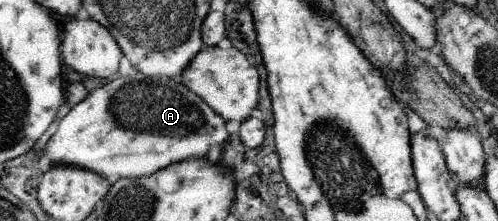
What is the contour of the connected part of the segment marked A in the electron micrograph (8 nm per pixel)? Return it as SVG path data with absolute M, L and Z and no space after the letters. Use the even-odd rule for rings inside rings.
M138 72L132 76L123 77L117 75L113 79L109 79L103 85L95 88L91 93L83 100L80 101L75 107L72 107L69 113L64 117L59 125L57 132L50 137L46 143L42 153L42 163L44 167L56 166L57 164L69 164L72 166L77 166L78 168L83 168L86 170L91 170L92 172L97 172L107 181L115 183L123 178L138 178L141 176L150 176L152 173L158 172L160 169L166 168L168 165L177 164L183 160L189 160L194 157L206 157L211 145L222 145L226 143L225 141L225 118L222 114L215 113L214 109L211 109L210 105L207 105L206 101L203 101L202 97L199 97L194 90L190 90L183 81L180 80L181 77L170 78L165 76L145 76L141 72Z

